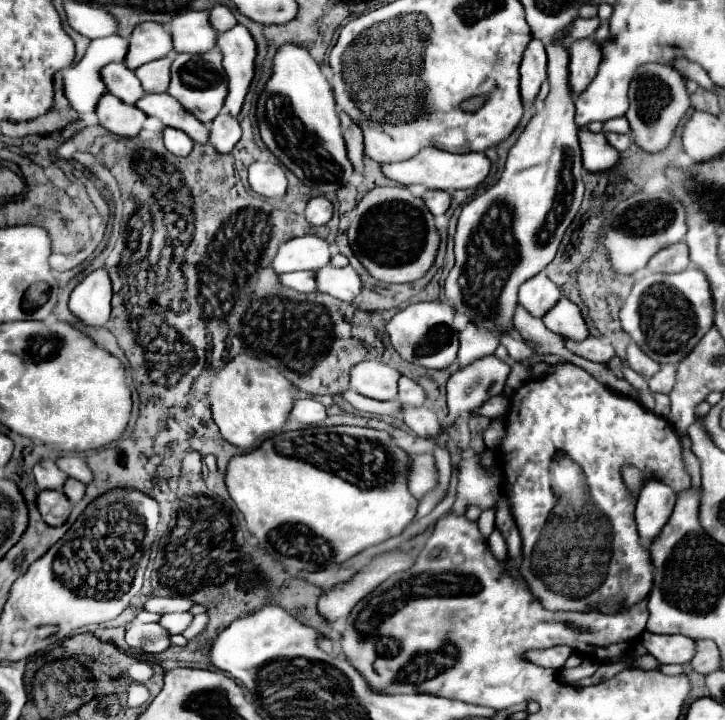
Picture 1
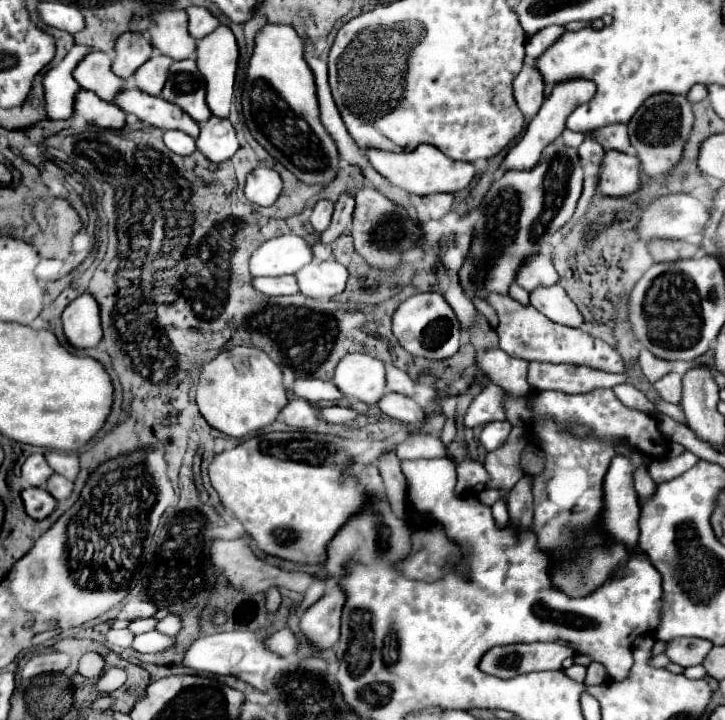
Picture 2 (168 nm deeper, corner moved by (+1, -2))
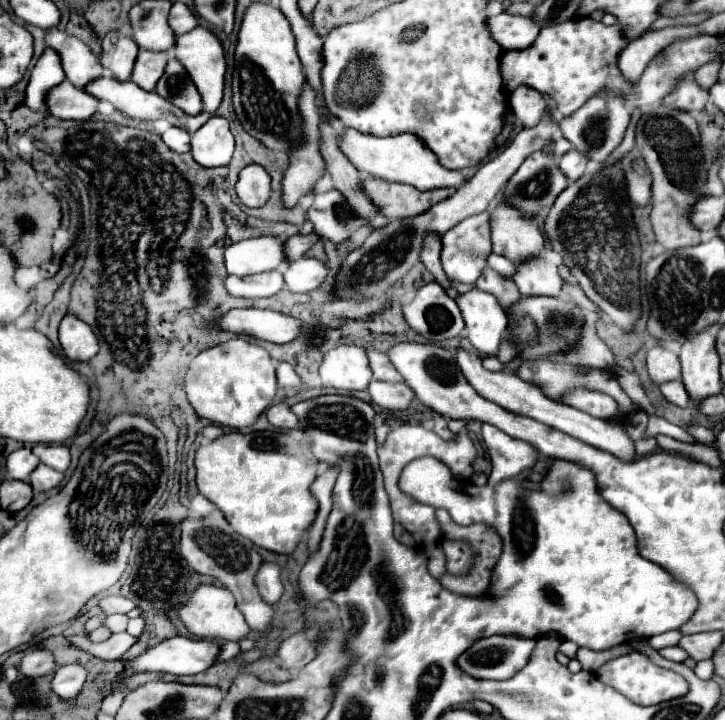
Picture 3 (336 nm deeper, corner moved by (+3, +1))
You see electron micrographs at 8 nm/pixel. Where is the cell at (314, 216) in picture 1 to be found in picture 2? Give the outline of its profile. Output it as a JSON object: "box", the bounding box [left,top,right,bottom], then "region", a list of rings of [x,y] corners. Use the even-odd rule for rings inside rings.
{"box":[309,201,333,231],"region":[[[317,201],[315,207],[313,207],[313,213],[309,217],[311,225],[315,227],[315,231],[325,231],[331,223],[331,213],[333,213],[333,203],[331,201]]]}

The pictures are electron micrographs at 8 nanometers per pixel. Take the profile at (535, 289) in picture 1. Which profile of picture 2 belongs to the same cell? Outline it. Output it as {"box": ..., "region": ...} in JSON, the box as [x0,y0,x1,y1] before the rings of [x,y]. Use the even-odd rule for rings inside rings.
{"box":[517,253,559,293],"region":[[[543,253],[533,255],[527,259],[527,263],[521,267],[521,271],[517,273],[517,285],[523,287],[527,293],[531,293],[533,289],[539,287],[549,287],[549,285],[557,285],[559,277],[557,271],[551,263],[549,257],[545,257]]]}

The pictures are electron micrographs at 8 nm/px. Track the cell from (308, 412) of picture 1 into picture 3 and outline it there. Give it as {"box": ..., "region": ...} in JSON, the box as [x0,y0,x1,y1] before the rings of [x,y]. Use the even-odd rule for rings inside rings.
{"box":[267,402,297,428],"region":[[[281,402],[281,404],[273,404],[267,408],[267,420],[275,426],[275,428],[295,428],[297,426],[297,416],[291,412],[291,408]]]}

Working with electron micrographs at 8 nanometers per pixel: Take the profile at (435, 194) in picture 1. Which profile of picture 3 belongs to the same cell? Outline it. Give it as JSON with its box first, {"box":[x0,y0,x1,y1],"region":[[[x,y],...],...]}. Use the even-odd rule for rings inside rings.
{"box":[361,178,449,218],"region":[[[367,178],[361,182],[361,190],[367,194],[367,198],[371,200],[371,204],[387,218],[407,218],[407,216],[417,216],[423,214],[425,210],[429,210],[433,204],[445,200],[449,196],[447,188],[435,188],[435,190],[415,190],[413,186],[407,184],[399,184],[399,182],[383,182],[381,178]]]}

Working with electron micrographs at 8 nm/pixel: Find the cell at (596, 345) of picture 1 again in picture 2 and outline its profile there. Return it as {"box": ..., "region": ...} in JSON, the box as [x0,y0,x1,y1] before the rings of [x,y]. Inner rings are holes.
{"box":[487,295,625,373],"region":[[[489,295],[487,301],[495,307],[499,315],[499,329],[497,329],[499,349],[509,353],[511,357],[519,357],[527,361],[547,361],[547,363],[575,363],[609,373],[625,373],[625,365],[619,353],[611,345],[591,337],[583,329],[571,329],[553,323],[545,315],[537,313],[537,309],[533,309],[531,305],[523,307],[517,301],[513,301],[509,295]]]}

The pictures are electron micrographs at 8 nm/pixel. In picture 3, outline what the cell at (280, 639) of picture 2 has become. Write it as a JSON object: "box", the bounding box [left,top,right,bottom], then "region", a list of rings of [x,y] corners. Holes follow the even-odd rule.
{"box":[217,642,239,662],"region":[[[223,642],[219,646],[219,654],[217,654],[217,662],[227,662],[231,658],[235,658],[239,654],[239,644],[235,642]]]}

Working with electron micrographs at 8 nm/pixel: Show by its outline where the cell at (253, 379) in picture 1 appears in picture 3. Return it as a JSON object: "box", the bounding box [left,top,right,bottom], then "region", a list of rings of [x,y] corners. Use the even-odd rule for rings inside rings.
{"box":[183,338,277,428],"region":[[[243,338],[227,340],[225,344],[217,344],[199,352],[185,374],[183,390],[187,392],[187,400],[193,410],[215,424],[231,426],[231,428],[247,428],[251,426],[263,410],[273,404],[277,392],[275,366],[267,354],[257,344],[251,344]]]}

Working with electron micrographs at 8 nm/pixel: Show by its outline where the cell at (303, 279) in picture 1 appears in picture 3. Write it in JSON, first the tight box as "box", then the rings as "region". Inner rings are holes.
{"box":[225,270,285,298],"region":[[[271,270],[263,274],[253,274],[247,278],[239,276],[227,276],[225,288],[235,298],[265,298],[277,294],[281,288],[285,288],[281,270]]]}

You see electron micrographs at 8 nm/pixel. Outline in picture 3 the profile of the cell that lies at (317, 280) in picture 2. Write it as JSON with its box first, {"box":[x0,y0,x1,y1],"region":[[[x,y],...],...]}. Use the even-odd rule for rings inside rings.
{"box":[283,256,327,294],"region":[[[305,256],[291,262],[283,272],[285,286],[291,292],[301,292],[301,294],[319,288],[325,276],[327,276],[327,266],[315,258],[305,258]]]}

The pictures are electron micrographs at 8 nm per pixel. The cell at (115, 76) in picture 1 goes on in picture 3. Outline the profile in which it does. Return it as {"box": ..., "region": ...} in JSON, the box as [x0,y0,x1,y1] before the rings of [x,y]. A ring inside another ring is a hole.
{"box":[45,26,103,88],"region":[[[57,26],[45,30],[45,46],[59,54],[67,80],[77,88],[85,88],[87,82],[103,76],[103,66],[89,46],[79,38],[61,32]]]}

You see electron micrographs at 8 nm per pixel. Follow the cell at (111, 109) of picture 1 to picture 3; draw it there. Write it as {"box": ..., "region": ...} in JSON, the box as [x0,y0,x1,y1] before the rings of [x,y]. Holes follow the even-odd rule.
{"box":[45,80,97,120],"region":[[[65,80],[47,92],[45,108],[61,120],[89,120],[95,114],[97,100]]]}

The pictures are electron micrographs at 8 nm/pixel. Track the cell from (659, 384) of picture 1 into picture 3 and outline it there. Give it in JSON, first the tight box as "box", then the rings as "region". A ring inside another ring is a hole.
{"box":[661,380,691,408],"region":[[[673,380],[673,382],[667,382],[667,384],[661,384],[661,394],[675,406],[681,406],[681,408],[687,408],[691,404],[691,398],[683,386],[681,380]]]}

